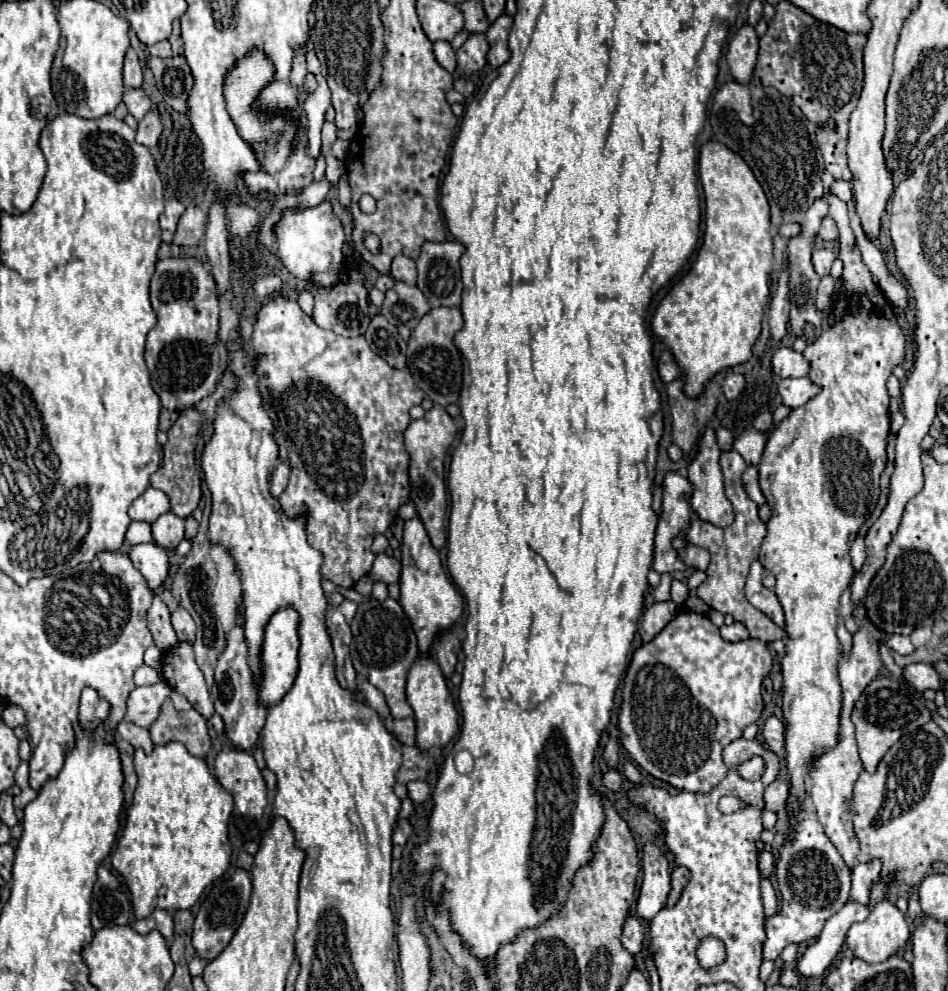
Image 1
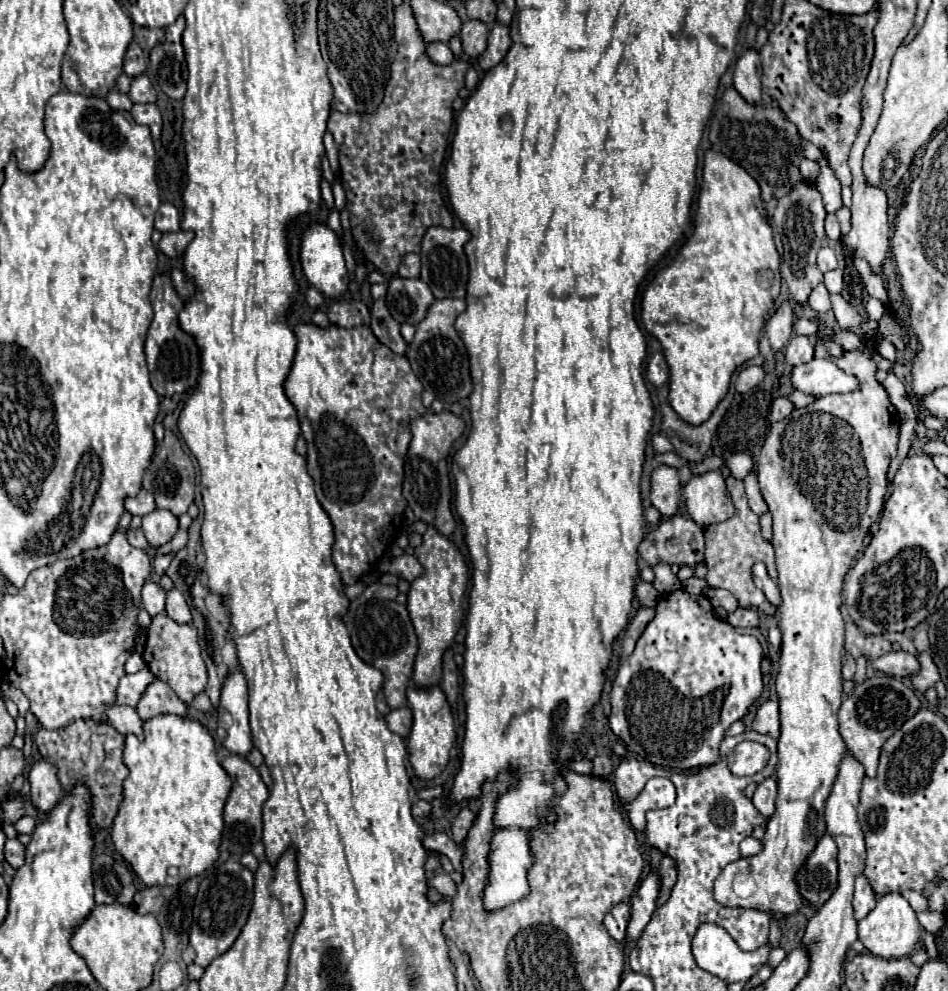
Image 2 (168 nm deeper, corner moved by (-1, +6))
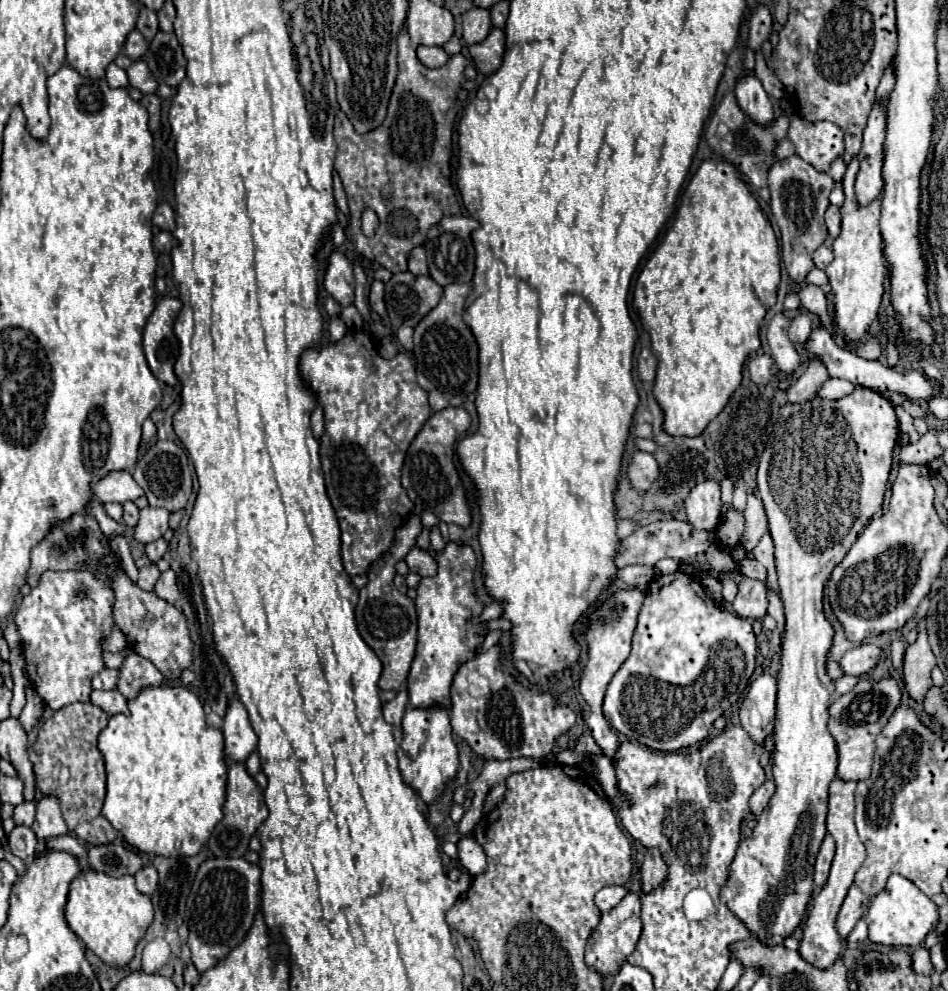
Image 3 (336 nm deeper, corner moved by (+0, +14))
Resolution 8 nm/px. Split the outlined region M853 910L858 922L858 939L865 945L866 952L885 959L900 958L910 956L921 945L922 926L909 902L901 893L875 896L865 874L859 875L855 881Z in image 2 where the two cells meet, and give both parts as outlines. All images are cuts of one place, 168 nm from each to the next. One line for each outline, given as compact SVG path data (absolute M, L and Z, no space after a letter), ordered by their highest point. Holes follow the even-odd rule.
M865 874L859 875L855 881L853 894L853 910L857 922L866 917L875 908L876 899L878 899L878 896L875 896L868 877Z
M887 893L878 897L875 908L858 922L858 939L865 945L866 952L885 959L910 956L921 945L922 932L915 910L901 893Z

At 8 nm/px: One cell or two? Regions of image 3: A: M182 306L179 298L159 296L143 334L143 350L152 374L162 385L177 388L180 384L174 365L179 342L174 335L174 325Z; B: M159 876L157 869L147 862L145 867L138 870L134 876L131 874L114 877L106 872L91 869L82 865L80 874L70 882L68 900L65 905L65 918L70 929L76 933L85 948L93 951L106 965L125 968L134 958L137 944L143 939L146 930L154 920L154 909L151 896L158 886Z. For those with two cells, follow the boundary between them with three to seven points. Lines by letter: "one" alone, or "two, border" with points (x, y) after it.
A: one
B: two, border (134, 876), (135, 886), (150, 896)

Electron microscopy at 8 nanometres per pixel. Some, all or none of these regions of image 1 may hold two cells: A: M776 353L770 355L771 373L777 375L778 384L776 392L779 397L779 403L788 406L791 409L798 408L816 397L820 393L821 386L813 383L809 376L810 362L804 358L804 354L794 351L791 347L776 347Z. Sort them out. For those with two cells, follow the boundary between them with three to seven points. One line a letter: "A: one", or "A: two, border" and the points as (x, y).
A: two, border (808, 376), (793, 377), (778, 379)

